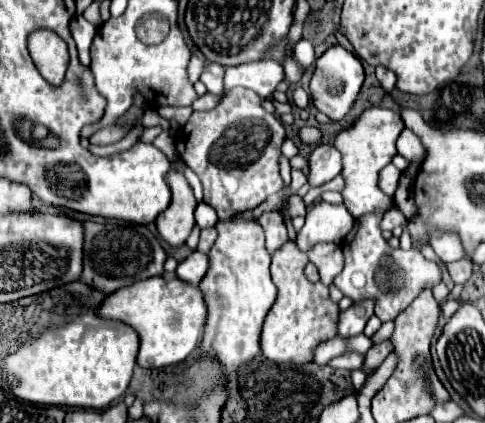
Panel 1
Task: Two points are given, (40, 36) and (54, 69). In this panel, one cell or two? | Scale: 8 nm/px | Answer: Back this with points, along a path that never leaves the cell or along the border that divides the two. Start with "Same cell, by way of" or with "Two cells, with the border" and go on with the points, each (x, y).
Same cell, by way of (46, 53)

